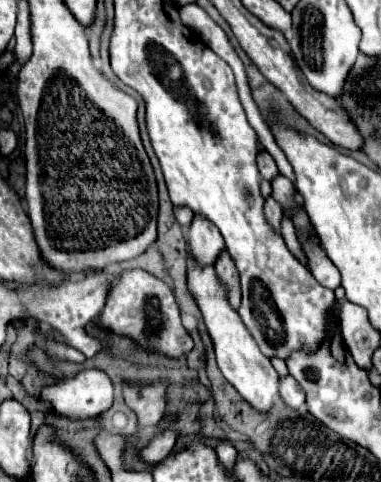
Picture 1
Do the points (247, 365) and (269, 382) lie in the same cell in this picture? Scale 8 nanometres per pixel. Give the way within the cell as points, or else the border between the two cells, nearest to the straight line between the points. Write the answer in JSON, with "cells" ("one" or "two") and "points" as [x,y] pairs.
{"cells":"one","points":[[258,373]]}

